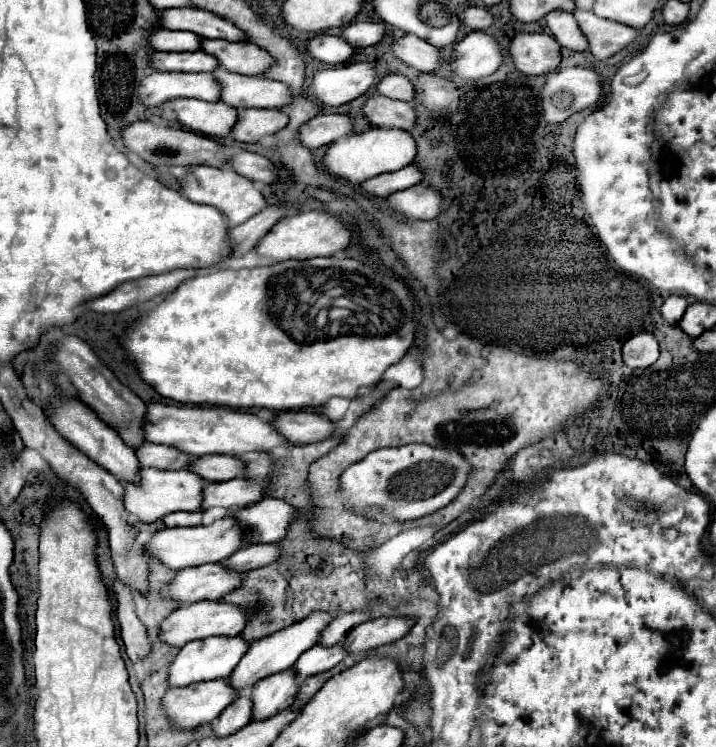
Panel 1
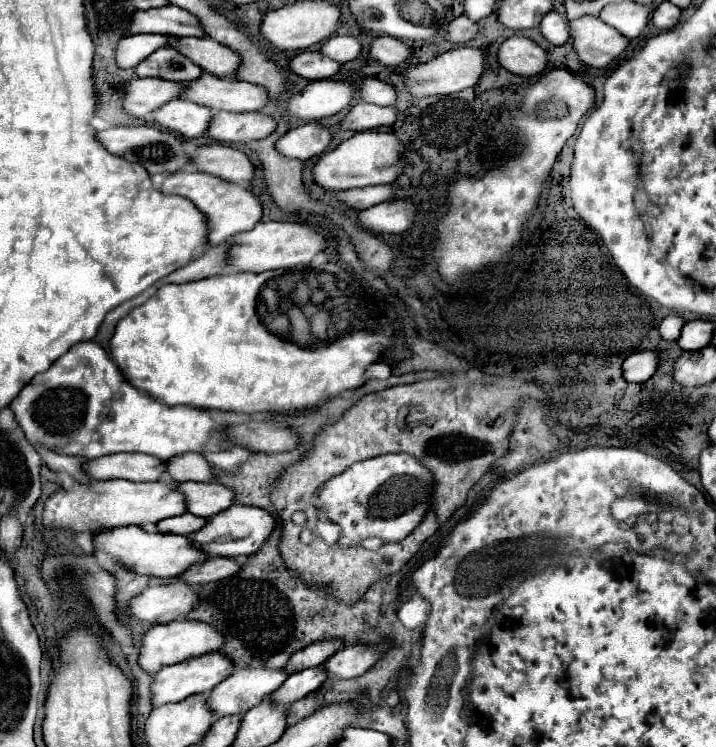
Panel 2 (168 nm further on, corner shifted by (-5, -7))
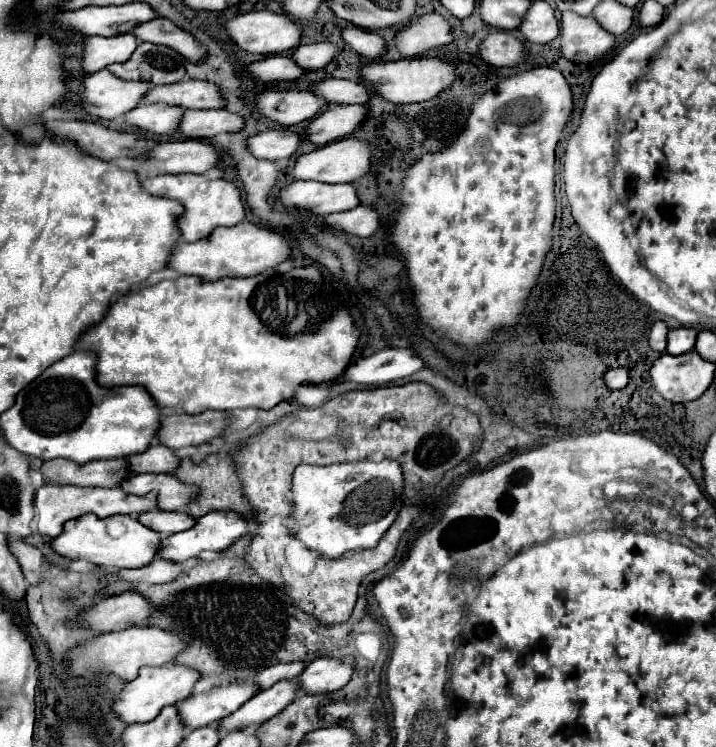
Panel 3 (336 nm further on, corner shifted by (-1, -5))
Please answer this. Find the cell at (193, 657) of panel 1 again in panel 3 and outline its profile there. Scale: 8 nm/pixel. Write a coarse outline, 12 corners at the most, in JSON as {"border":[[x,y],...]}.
{"border":[[143,666],[113,708],[123,722],[149,722],[191,696],[195,668]]}

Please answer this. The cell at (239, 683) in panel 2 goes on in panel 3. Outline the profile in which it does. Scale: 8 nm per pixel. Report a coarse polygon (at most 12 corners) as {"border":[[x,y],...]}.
{"border":[[255,680],[229,682],[179,704],[189,730],[219,722],[259,692]]}

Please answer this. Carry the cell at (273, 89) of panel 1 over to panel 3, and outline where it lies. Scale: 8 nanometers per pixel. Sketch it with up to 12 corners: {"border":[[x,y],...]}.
{"border":[[183,80],[155,86],[145,102],[225,106],[213,82]]}

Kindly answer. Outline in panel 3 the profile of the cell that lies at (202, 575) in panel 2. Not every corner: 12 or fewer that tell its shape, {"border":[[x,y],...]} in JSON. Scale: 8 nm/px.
{"border":[[155,558],[143,570],[121,570],[127,582],[163,584],[183,572],[171,560]]}

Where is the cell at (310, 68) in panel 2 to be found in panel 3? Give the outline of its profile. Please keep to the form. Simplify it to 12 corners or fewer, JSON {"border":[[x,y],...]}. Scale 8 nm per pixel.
{"border":[[289,56],[253,62],[249,74],[263,82],[297,80],[307,70]]}

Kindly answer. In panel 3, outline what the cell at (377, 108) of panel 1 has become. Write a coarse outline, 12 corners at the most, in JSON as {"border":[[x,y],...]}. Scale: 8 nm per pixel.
{"border":[[331,106],[311,120],[315,146],[349,136],[367,106]]}

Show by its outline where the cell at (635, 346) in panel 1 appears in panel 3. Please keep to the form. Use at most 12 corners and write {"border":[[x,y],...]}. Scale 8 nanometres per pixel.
{"border":[[613,368],[605,374],[611,390],[625,388],[629,382],[627,368]]}

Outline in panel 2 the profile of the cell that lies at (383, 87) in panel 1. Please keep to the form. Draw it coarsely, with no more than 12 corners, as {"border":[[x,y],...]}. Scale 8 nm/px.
{"border":[[363,78],[359,100],[395,100],[395,88],[377,78]]}

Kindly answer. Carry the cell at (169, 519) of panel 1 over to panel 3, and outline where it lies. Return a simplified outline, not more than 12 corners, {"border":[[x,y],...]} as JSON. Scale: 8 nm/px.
{"border":[[153,510],[139,522],[163,536],[195,526],[187,512]]}

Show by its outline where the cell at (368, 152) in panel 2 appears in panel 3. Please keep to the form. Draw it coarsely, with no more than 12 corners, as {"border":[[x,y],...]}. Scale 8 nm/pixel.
{"border":[[351,136],[299,156],[297,180],[355,182],[373,166]]}

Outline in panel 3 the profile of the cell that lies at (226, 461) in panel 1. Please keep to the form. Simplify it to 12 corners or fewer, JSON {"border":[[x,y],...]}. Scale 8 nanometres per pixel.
{"border":[[163,444],[135,454],[129,462],[135,474],[173,474],[181,458]]}

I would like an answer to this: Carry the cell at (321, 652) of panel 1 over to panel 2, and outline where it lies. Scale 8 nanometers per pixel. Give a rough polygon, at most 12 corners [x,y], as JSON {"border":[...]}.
{"border":[[323,666],[291,674],[269,700],[293,704],[327,678]]}

